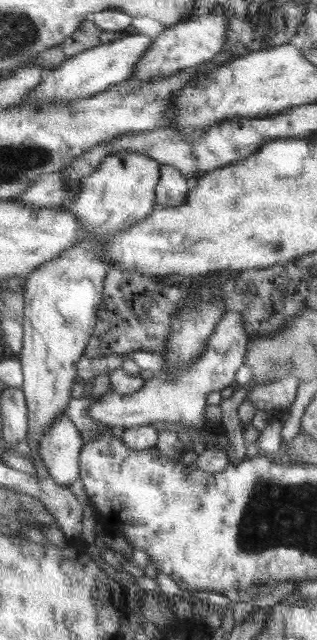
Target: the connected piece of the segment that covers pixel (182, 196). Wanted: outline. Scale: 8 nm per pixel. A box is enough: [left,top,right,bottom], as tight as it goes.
[156,165,187,207]

